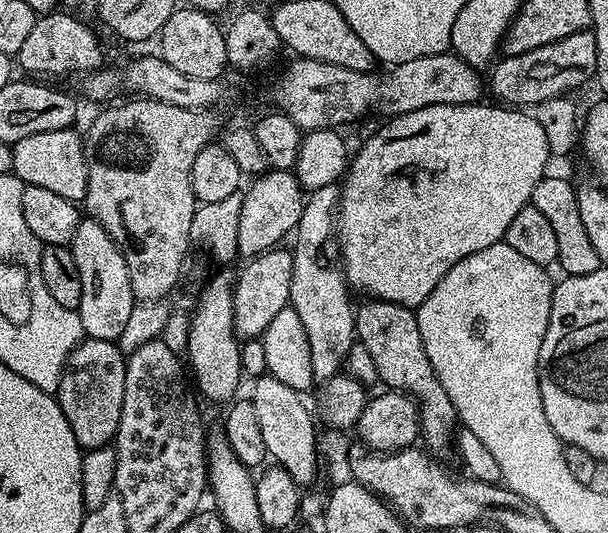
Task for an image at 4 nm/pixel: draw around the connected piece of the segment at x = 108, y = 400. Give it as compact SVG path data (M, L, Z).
M84 338L69 356L55 396L82 450L106 448L116 438L122 414L126 360L116 342L93 338Z

